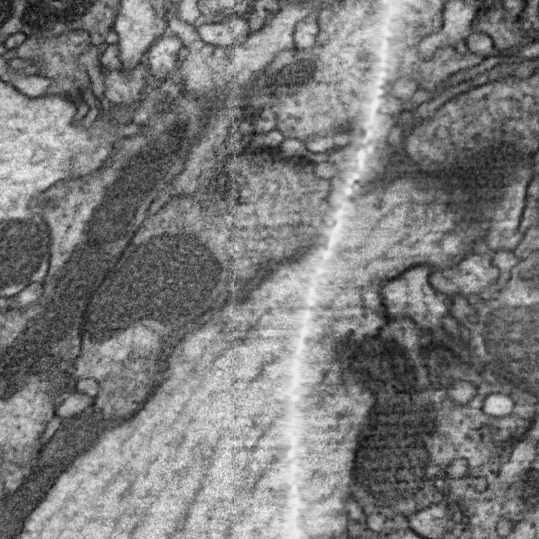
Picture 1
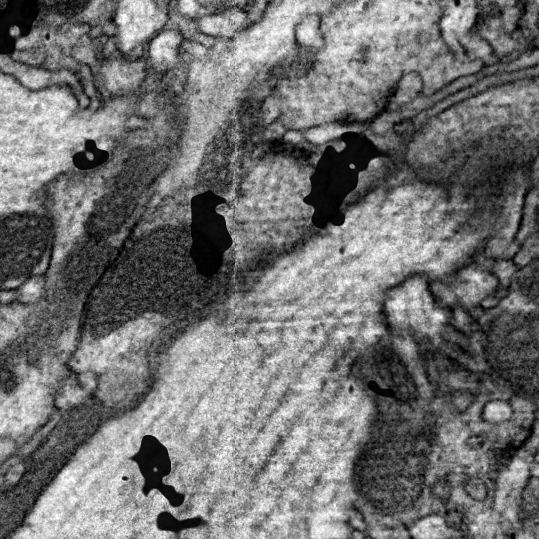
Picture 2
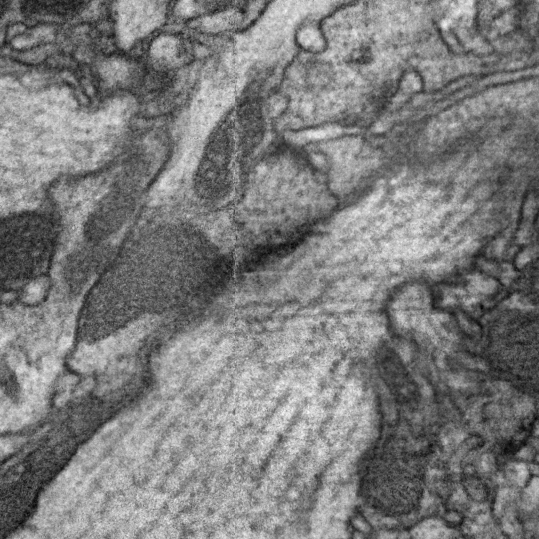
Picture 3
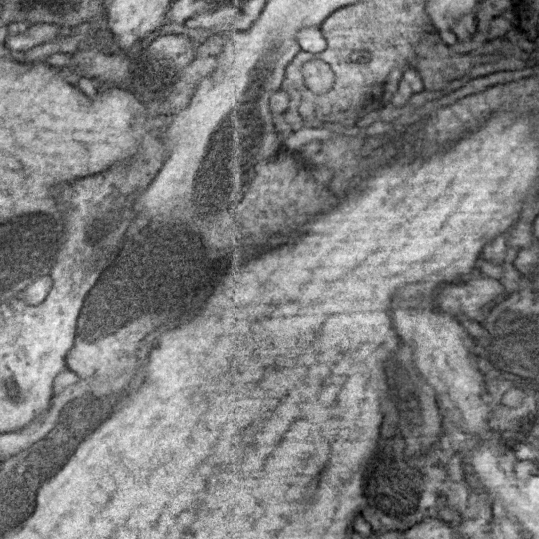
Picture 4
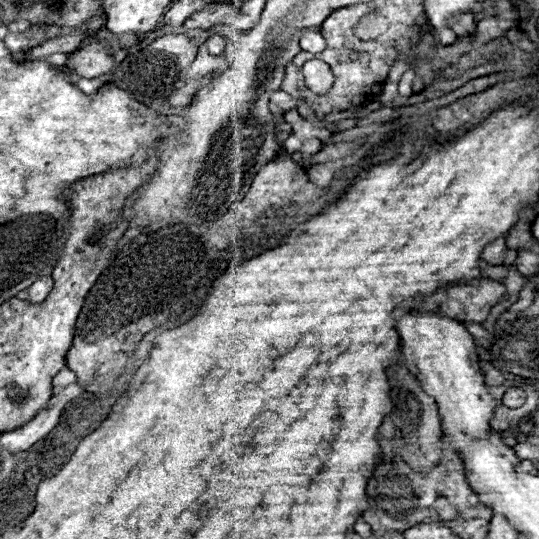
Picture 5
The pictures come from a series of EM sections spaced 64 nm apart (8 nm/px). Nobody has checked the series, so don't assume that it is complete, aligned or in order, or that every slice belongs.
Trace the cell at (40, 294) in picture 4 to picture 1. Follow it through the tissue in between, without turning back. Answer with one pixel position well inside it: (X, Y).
(27, 297)

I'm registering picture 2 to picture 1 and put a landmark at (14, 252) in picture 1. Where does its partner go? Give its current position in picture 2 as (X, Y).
(15, 244)

